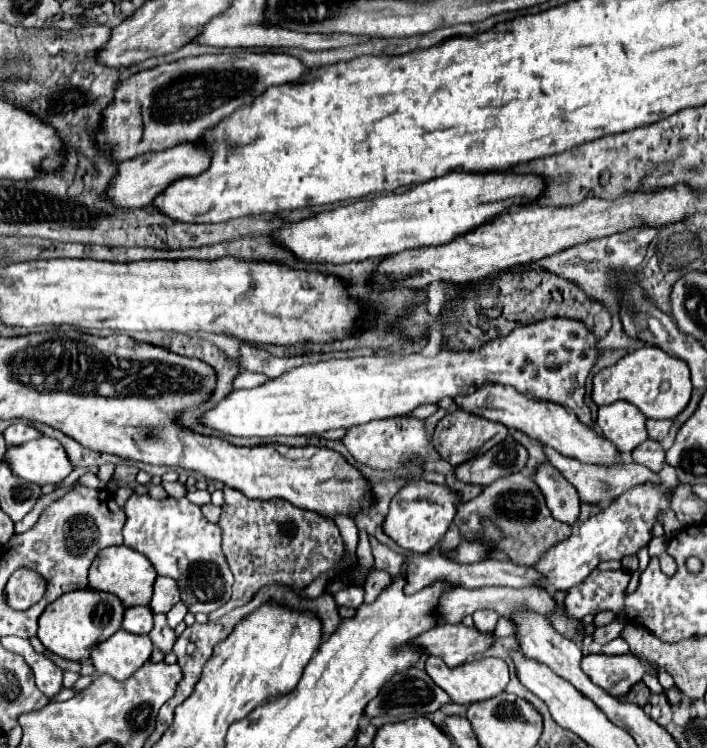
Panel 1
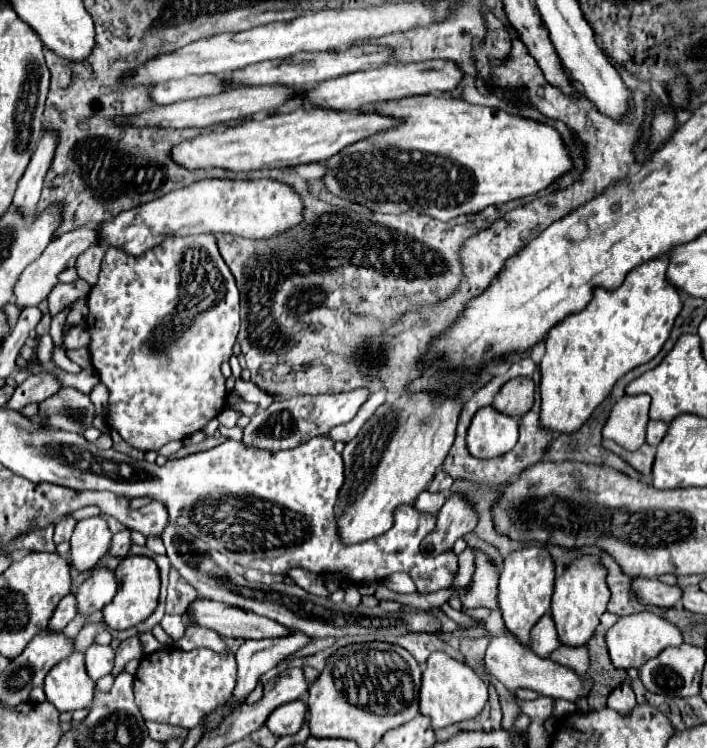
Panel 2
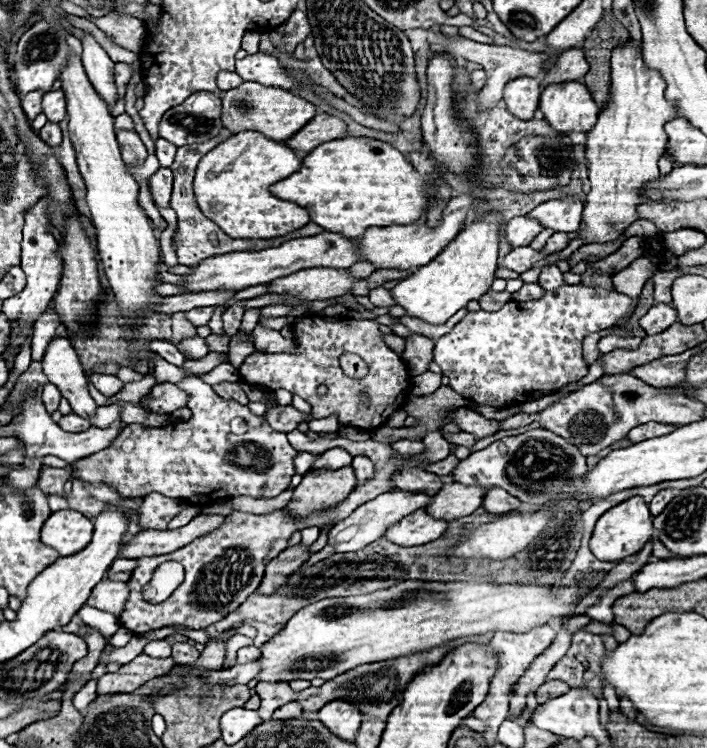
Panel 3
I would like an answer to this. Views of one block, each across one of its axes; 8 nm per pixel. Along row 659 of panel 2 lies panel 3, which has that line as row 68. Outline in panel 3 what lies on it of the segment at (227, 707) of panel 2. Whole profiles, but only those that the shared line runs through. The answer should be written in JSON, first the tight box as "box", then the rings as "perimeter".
{"box":[236,52,296,88],"perimeter":[[[266,52],[248,54],[242,60],[236,60],[236,72],[242,80],[260,82],[264,86],[284,86],[294,88],[296,80],[280,66],[280,60]]]}

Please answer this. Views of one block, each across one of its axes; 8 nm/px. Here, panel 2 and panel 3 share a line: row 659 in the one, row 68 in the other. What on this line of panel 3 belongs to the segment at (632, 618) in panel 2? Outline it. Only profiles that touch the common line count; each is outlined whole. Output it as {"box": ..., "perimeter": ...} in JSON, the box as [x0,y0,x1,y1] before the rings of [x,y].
{"box":[578,38,678,242],"perimeter":[[[628,38],[624,44],[618,44],[612,50],[612,74],[610,74],[610,98],[604,104],[604,108],[598,114],[596,126],[588,132],[586,140],[586,158],[590,162],[588,166],[588,178],[592,190],[586,196],[586,206],[582,220],[586,224],[584,232],[580,232],[578,238],[584,238],[588,242],[612,242],[624,234],[624,230],[638,220],[636,206],[646,202],[642,198],[640,190],[646,188],[646,184],[660,176],[658,172],[658,160],[666,152],[666,134],[664,134],[664,122],[670,122],[672,118],[678,118],[674,102],[664,98],[666,82],[664,78],[648,68],[642,60],[642,44],[636,46],[632,38]]]}

